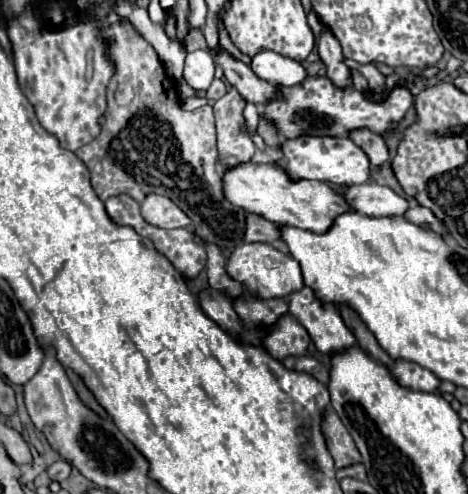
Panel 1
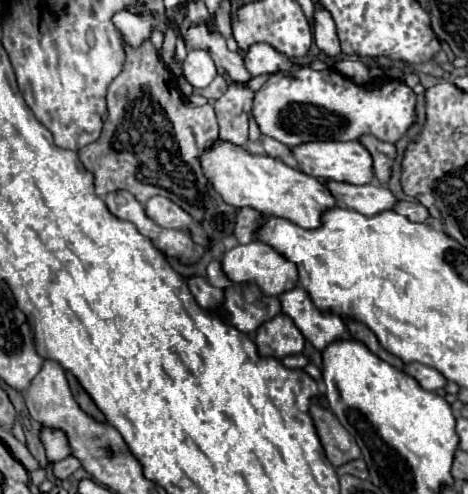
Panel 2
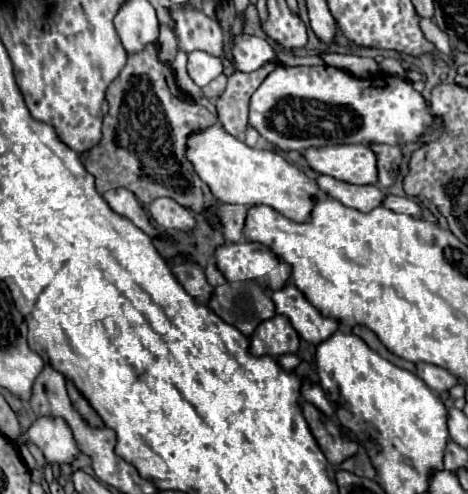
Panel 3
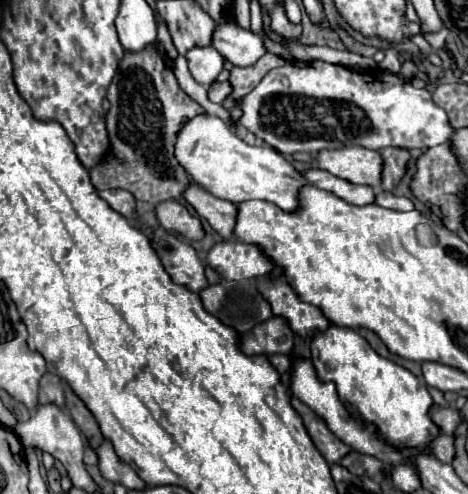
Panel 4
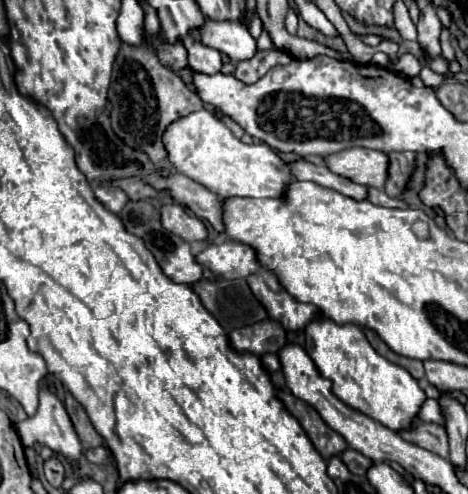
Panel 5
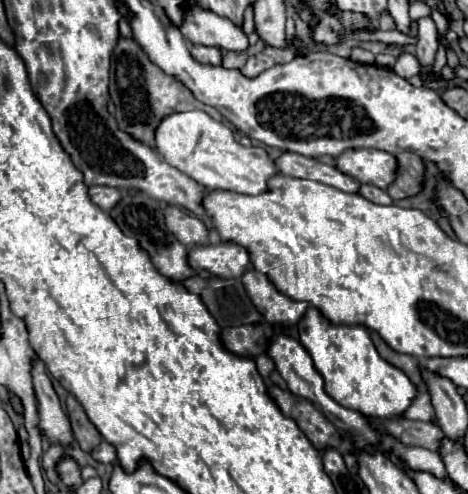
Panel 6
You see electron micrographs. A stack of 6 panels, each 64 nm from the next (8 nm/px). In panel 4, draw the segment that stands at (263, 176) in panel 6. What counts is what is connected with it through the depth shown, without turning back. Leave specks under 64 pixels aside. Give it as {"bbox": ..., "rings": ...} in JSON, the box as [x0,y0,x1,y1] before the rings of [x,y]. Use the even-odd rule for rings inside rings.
{"bbox":[174,114,306,212],"rings":[[[198,114],[188,120],[176,134],[174,156],[196,184],[208,188],[214,196],[238,204],[240,200],[268,200],[292,212],[296,208],[296,188],[306,184],[300,172],[272,146],[248,146],[220,118]]]}

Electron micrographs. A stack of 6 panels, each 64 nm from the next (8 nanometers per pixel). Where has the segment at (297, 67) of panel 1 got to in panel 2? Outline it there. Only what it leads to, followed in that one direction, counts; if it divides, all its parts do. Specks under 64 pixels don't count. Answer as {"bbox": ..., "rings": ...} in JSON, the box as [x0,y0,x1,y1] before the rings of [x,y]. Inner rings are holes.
{"bbox":[242,42,292,76],"rings":[[[256,42],[256,44],[252,44],[252,46],[244,52],[242,60],[244,60],[246,70],[248,70],[252,76],[266,74],[266,72],[268,72],[268,74],[274,74],[274,72],[284,72],[284,70],[290,70],[290,68],[292,68],[290,60],[288,60],[284,54],[276,52],[276,50],[274,50],[270,44],[266,44],[266,42]]]}

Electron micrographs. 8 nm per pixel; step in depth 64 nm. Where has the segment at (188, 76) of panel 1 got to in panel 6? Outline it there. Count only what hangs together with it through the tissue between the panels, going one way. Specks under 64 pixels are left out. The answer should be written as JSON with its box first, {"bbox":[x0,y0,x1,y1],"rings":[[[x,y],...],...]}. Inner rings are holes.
{"bbox":[190,44,222,66],"rings":[[[194,44],[194,46],[190,48],[190,52],[192,52],[194,60],[204,62],[204,64],[218,66],[218,64],[222,62],[222,52],[220,52],[220,48],[216,48],[216,46],[196,46],[196,44]]]}

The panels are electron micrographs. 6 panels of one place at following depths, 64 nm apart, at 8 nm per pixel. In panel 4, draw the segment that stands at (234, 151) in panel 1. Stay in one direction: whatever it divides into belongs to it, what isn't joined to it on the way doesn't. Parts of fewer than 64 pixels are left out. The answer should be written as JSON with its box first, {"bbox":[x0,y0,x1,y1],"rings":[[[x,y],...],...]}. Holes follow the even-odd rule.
{"bbox":[222,54,288,122],"rings":[[[264,54],[262,58],[258,58],[258,62],[254,66],[246,66],[246,68],[240,68],[240,66],[234,66],[232,72],[230,72],[230,82],[232,82],[232,88],[234,92],[228,96],[228,100],[222,104],[224,108],[228,108],[228,112],[232,114],[232,118],[238,122],[240,118],[240,108],[236,106],[236,100],[240,96],[246,96],[272,68],[276,66],[284,66],[288,60],[284,60],[282,56],[276,56],[276,54]]]}

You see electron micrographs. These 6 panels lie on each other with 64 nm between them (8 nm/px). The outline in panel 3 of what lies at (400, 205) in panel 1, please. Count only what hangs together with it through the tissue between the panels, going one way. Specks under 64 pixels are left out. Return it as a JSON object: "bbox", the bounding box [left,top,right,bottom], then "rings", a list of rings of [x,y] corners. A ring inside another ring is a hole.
{"bbox":[316,174,384,212],"rings":[[[326,174],[316,176],[316,184],[320,192],[326,192],[328,196],[340,200],[344,206],[356,208],[360,212],[370,212],[372,208],[380,206],[380,200],[384,198],[384,192],[378,186],[354,186]]]}

